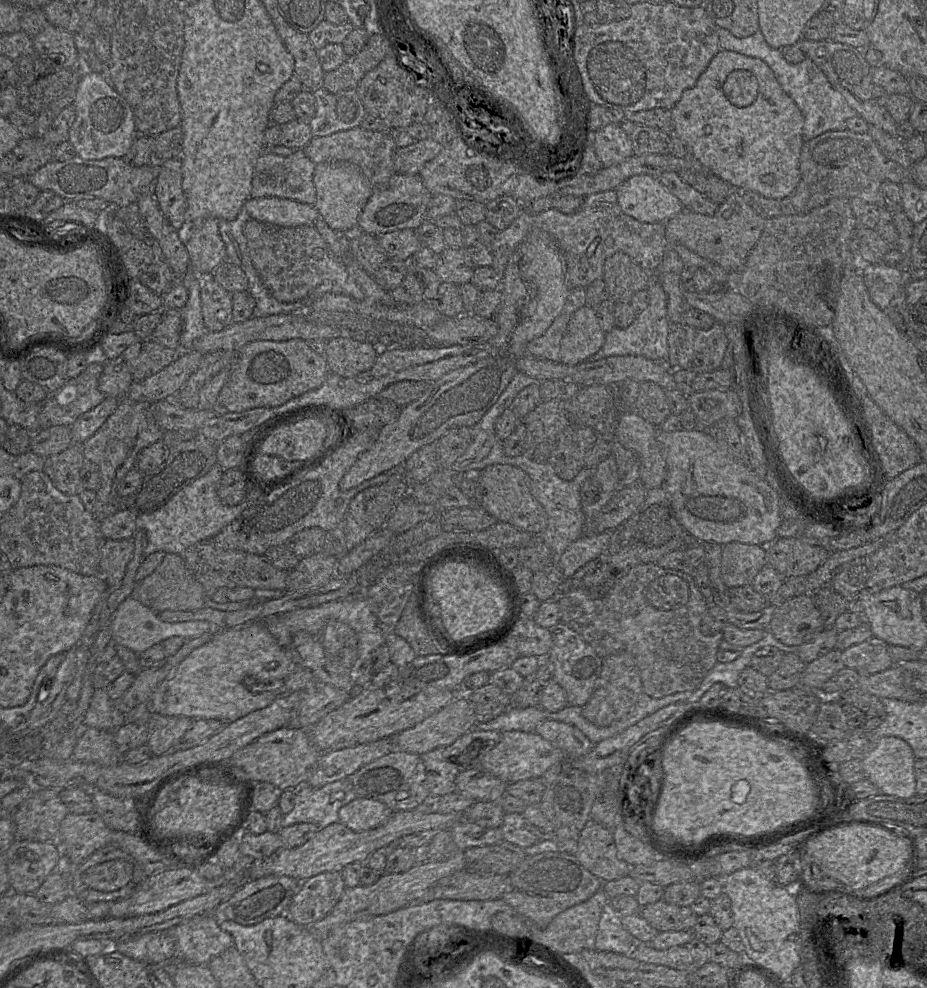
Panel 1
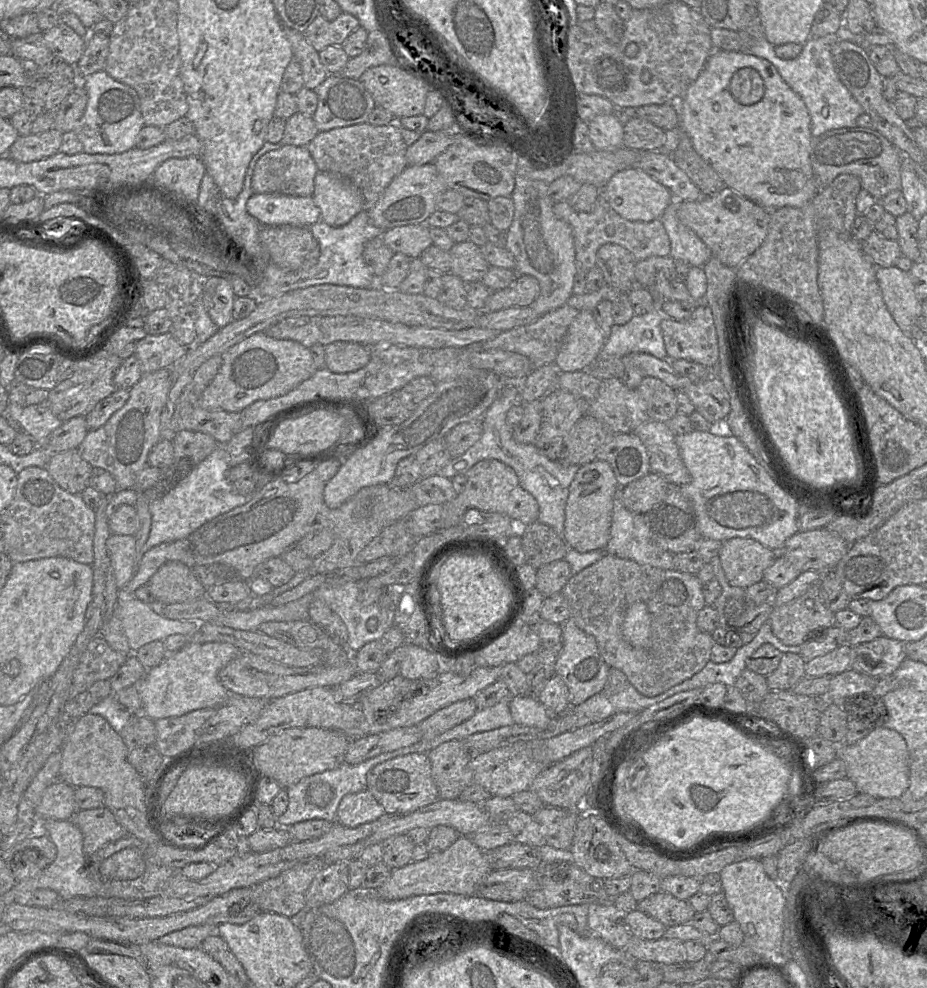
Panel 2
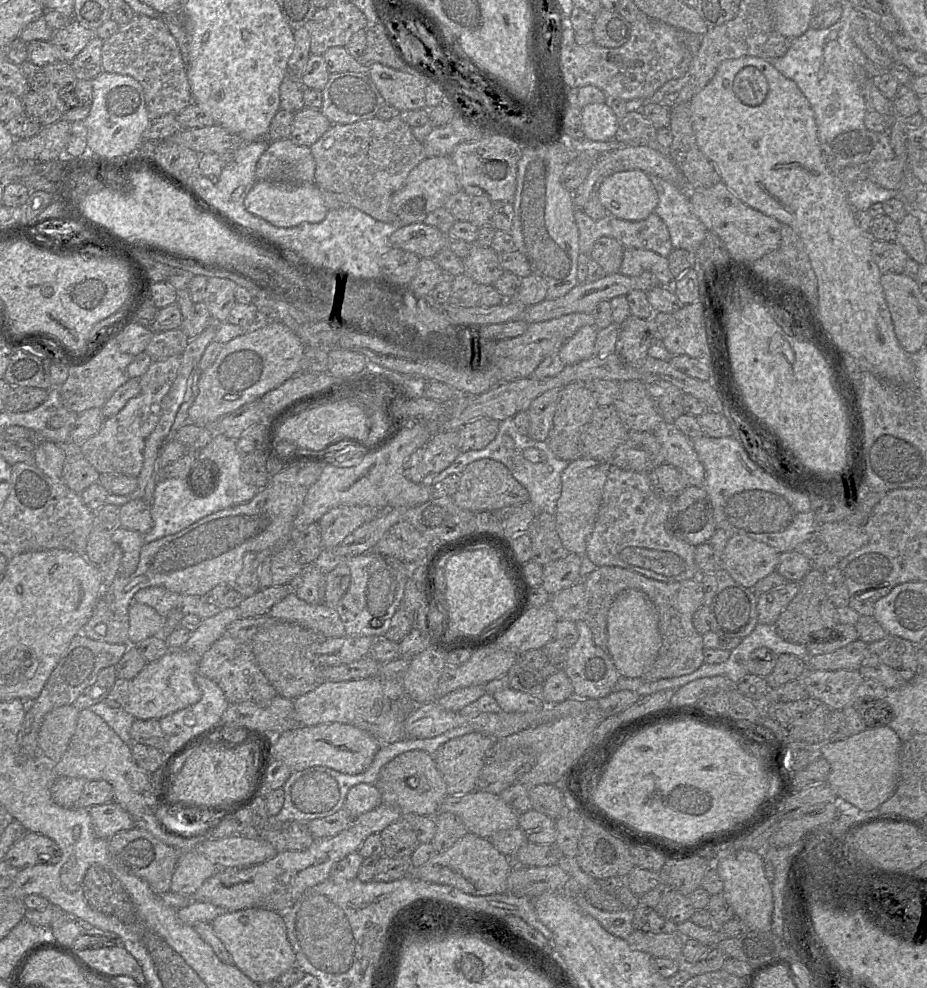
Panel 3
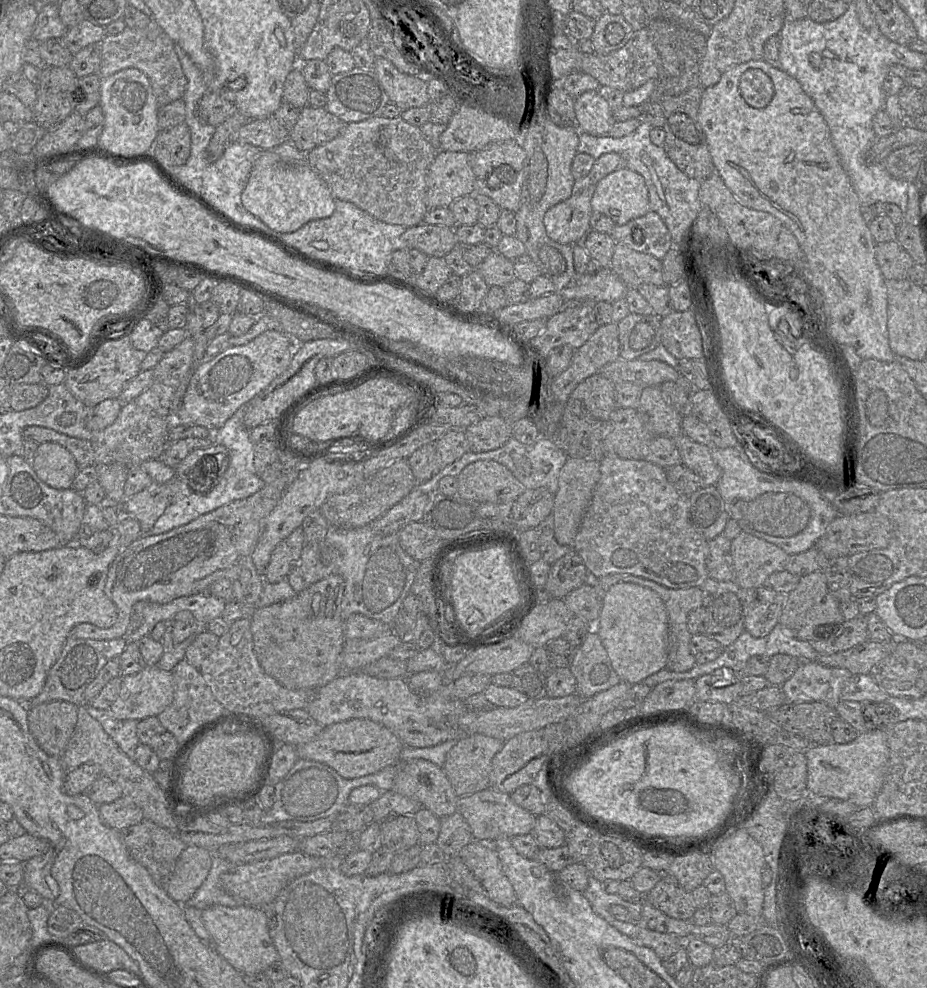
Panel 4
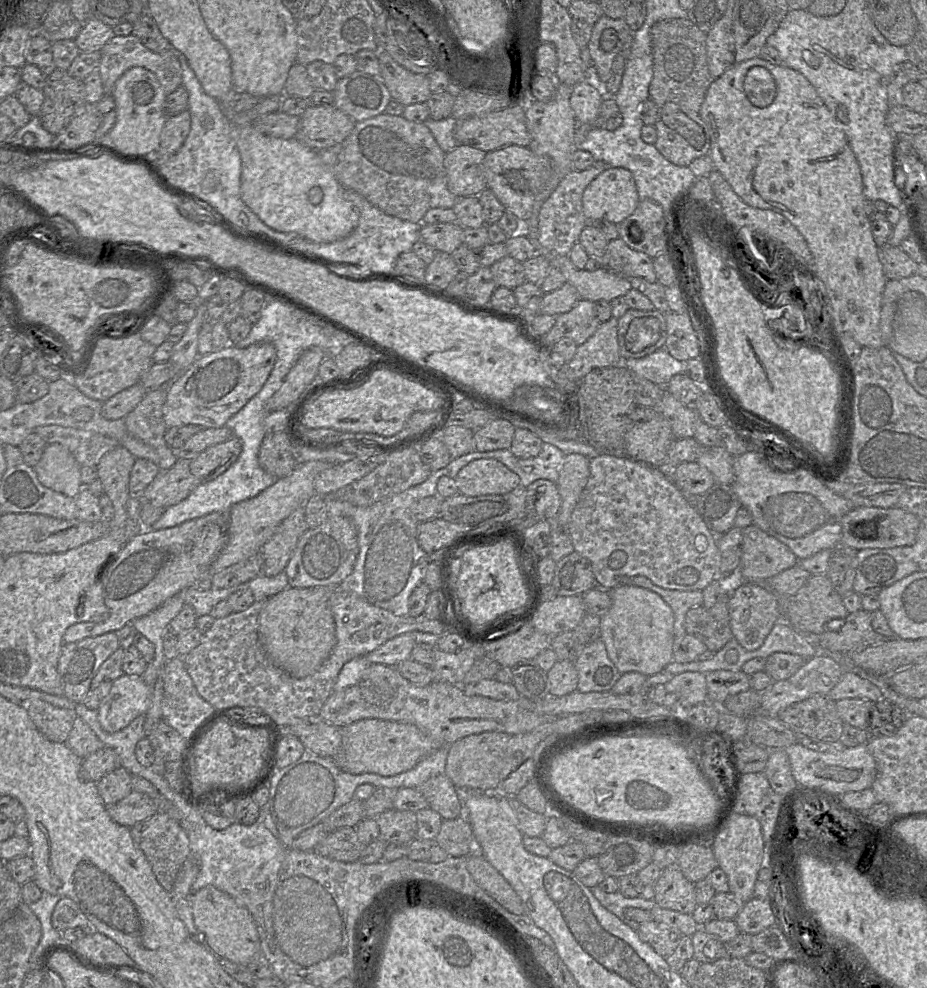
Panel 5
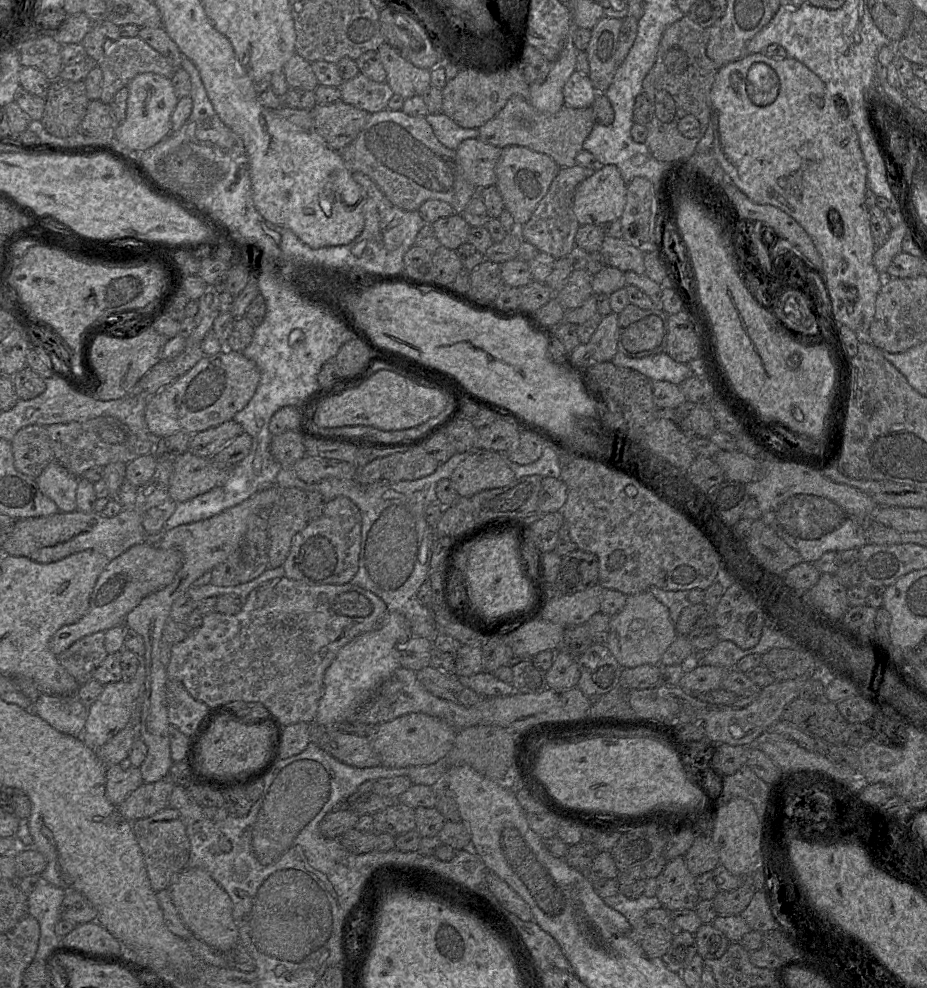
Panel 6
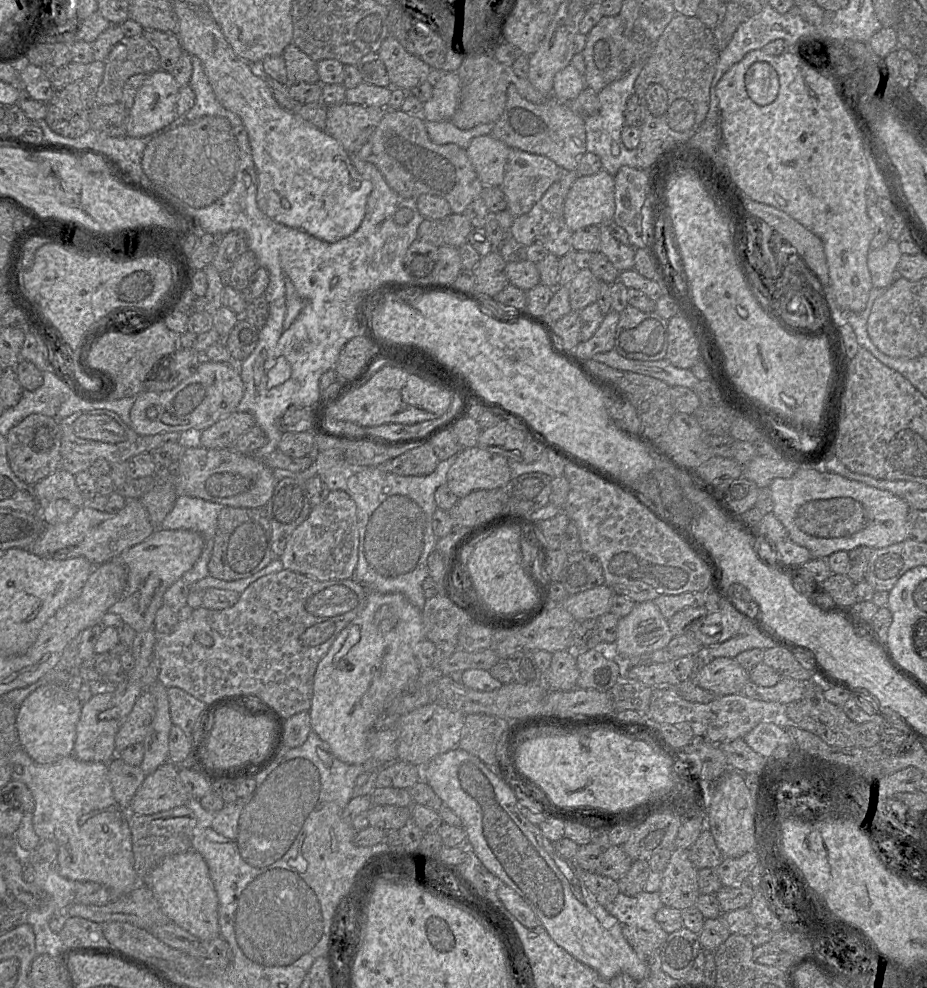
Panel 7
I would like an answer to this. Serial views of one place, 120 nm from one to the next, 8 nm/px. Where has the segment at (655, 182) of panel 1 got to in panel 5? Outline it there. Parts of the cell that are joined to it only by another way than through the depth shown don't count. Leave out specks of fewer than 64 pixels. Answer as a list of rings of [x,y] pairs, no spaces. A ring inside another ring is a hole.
[[[607,167],[584,190],[582,208],[589,223],[607,220],[618,225],[635,211],[639,201],[632,173],[623,167]]]

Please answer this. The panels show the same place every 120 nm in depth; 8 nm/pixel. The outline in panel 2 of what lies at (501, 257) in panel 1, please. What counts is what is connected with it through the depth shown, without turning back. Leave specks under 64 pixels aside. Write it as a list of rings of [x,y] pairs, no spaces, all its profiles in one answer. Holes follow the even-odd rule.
[[[602,191],[596,201],[594,210],[590,213],[578,212],[569,204],[568,200],[554,203],[554,213],[564,221],[566,221],[571,229],[574,238],[576,272],[581,277],[581,273],[588,273],[590,269],[596,266],[596,253],[604,244],[617,244],[627,249],[636,261],[641,261],[652,256],[667,257],[670,256],[670,239],[660,219],[651,222],[633,222],[622,218],[616,211],[612,209],[607,200],[604,198]]]

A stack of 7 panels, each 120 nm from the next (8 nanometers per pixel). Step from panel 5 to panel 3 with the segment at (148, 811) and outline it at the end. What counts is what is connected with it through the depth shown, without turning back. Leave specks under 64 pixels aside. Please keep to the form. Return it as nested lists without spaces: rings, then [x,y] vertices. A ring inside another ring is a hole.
[[[115,801],[88,809],[95,834],[110,839],[119,831],[131,830],[135,823],[126,810]]]

